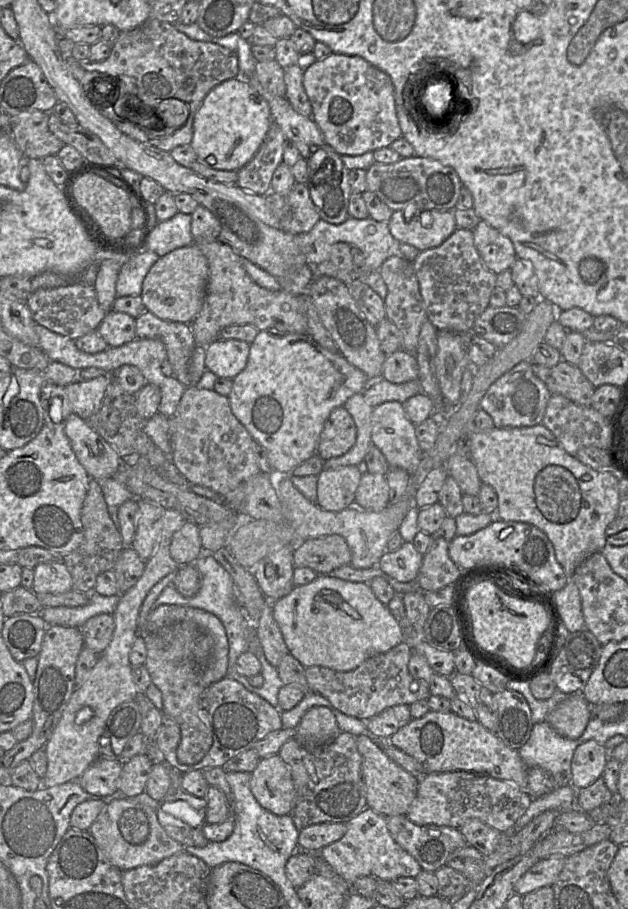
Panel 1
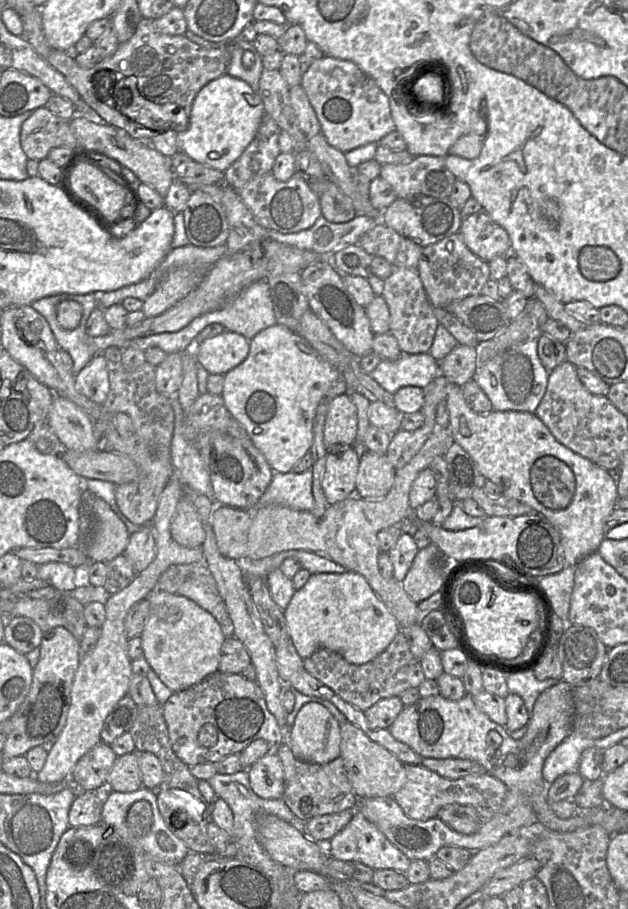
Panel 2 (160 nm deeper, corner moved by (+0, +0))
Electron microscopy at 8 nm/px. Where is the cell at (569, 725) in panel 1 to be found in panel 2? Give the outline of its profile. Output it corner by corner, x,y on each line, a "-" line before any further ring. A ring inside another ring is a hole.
560,680
537,697
527,731
521,739
513,739
505,727
481,712
468,694
457,701
446,699
440,694
421,697
416,703
404,706
388,729
395,739
408,745
423,758
460,758
481,764
487,773
501,780
507,789
518,789
528,796
535,819
547,829
573,832
591,824
579,816
559,818
546,799
548,785
542,775
545,759
573,731
573,715
573,687

